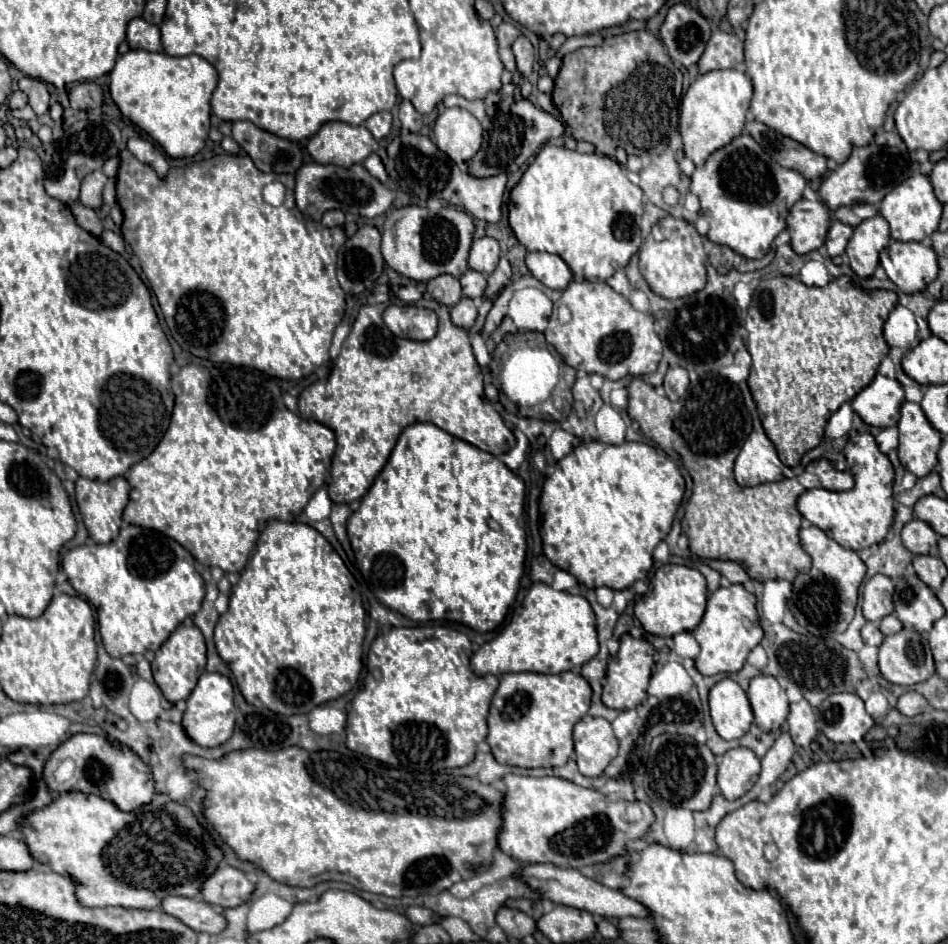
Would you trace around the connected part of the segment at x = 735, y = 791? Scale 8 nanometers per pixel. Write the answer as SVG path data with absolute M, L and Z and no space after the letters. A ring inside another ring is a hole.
M733 748L723 754L717 770L717 786L727 800L737 800L757 782L759 776L759 758L749 748Z

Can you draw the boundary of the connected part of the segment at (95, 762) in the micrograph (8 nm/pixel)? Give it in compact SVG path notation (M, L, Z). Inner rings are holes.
M75 734L67 742L63 742L45 762L43 778L49 786L49 790L55 790L55 792L79 790L85 794L99 794L101 798L111 800L119 810L125 810L125 812L131 812L131 810L151 802L151 798L155 794L153 778L149 774L149 768L143 764L143 760L139 756L131 756L131 750L127 746L109 742L107 738L95 736L95 734ZM67 758L71 758L75 762L73 778L57 784L53 780L53 770Z

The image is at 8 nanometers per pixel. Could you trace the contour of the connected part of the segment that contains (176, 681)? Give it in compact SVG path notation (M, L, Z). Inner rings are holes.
M181 624L157 650L155 660L151 662L153 678L155 678L157 686L161 688L163 696L175 704L177 700L185 700L191 694L193 686L197 684L197 678L201 676L201 672L205 668L205 662L207 662L205 660L205 640L203 640L201 630L197 630L197 626Z

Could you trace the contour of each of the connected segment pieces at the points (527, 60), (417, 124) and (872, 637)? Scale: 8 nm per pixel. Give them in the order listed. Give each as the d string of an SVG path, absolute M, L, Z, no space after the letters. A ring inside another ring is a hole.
M519 36L513 42L513 54L517 60L517 70L523 74L523 78L529 78L531 64L533 64L533 44L527 36Z
M403 100L399 106L399 120L403 124L403 128L407 128L409 132L420 132L423 126L423 118L421 114L413 108L413 104L409 100Z
M867 622L861 630L861 636L863 636L865 644L869 644L869 646L879 646L883 642L883 634L875 622Z

